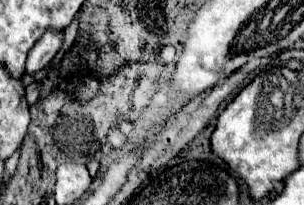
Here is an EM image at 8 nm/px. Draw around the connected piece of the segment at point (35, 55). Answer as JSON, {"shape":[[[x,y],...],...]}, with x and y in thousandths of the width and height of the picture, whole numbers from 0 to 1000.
{"shape":[[[155,146],[135,195],[95,244],[89,273],[89,361],[109,361],[135,332],[148,332],[174,273],[194,254],[207,215],[207,146]]]}

